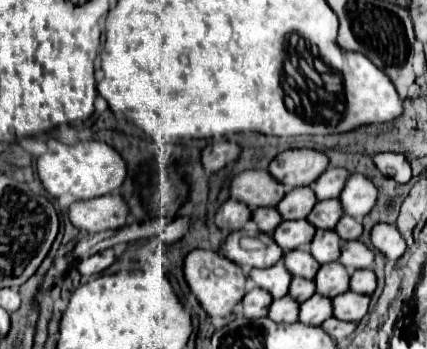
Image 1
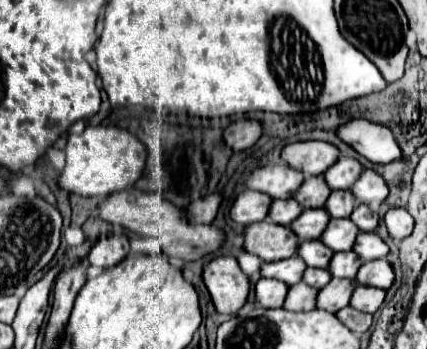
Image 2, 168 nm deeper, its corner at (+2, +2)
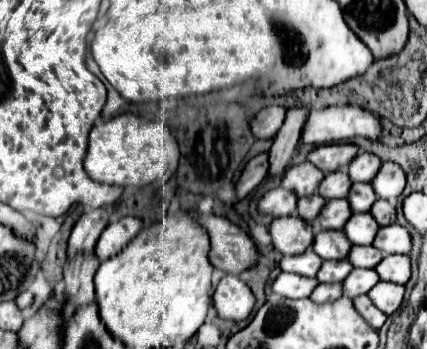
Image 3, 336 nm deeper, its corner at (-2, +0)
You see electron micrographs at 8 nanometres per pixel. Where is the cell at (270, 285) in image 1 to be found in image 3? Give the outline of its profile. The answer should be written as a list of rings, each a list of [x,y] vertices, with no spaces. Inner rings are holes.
[[[308,248],[304,254],[284,256],[280,260],[280,270],[282,272],[300,274],[300,276],[306,276],[306,278],[314,278],[316,272],[320,270],[320,266],[322,266],[322,258],[312,248]]]

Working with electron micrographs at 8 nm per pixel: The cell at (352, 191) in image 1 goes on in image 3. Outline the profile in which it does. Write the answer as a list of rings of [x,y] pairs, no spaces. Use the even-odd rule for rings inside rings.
[[[386,162],[378,170],[378,174],[370,182],[370,186],[378,198],[384,198],[388,202],[396,202],[404,190],[404,172],[396,164]]]

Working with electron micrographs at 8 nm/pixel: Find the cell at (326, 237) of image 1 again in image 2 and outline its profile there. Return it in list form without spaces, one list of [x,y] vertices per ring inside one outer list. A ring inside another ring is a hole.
[[[340,218],[340,220],[330,220],[328,228],[322,234],[322,242],[332,248],[334,252],[342,250],[352,250],[352,244],[356,242],[360,230],[356,230],[356,224],[352,224],[350,218]]]

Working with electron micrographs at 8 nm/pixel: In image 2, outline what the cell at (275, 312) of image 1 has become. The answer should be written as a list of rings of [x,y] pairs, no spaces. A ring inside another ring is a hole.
[[[298,282],[290,288],[284,308],[286,310],[294,310],[294,312],[302,312],[302,310],[312,310],[316,308],[316,288],[308,288],[308,284]]]

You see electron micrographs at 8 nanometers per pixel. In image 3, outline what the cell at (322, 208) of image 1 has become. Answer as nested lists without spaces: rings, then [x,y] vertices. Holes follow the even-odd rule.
[[[352,184],[348,192],[348,204],[354,214],[358,212],[368,212],[372,208],[372,202],[376,202],[376,194],[372,186],[368,184]]]

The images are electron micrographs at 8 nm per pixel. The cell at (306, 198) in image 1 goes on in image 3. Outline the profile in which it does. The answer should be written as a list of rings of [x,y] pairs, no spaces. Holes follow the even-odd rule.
[[[336,170],[330,172],[322,178],[320,186],[318,186],[318,194],[324,200],[332,200],[332,198],[346,198],[348,196],[348,186],[352,186],[352,182],[348,182],[348,174],[346,170]]]

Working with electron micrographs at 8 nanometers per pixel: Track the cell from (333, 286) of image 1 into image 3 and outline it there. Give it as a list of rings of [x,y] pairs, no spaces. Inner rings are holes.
[[[352,246],[348,254],[348,262],[354,268],[376,268],[380,260],[382,260],[382,254],[374,246]]]

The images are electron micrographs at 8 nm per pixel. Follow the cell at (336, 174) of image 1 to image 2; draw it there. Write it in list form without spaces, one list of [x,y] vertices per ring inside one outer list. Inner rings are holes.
[[[338,158],[334,166],[324,172],[324,178],[332,190],[348,190],[362,174],[362,164],[354,158]]]

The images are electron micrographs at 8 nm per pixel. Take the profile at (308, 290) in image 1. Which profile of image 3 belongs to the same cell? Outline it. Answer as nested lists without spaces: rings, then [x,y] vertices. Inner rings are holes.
[[[324,262],[318,272],[318,282],[342,282],[352,272],[350,262]]]

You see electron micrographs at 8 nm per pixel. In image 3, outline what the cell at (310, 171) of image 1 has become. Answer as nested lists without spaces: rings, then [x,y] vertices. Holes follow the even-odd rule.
[[[322,144],[308,154],[308,162],[320,168],[324,174],[334,172],[338,168],[346,168],[348,162],[358,154],[358,146],[354,144]]]

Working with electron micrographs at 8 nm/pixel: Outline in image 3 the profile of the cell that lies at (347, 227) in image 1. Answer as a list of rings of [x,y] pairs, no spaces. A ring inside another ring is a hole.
[[[376,200],[374,206],[370,208],[370,214],[378,222],[378,226],[388,226],[388,224],[394,224],[396,220],[396,208],[388,200]]]

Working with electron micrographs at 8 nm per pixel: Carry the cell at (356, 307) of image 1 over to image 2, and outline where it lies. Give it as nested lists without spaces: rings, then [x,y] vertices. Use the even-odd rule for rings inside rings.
[[[358,286],[352,294],[352,300],[350,300],[350,306],[362,310],[362,312],[370,312],[374,314],[382,302],[386,298],[386,290],[380,290],[380,288],[372,288],[372,286]]]

